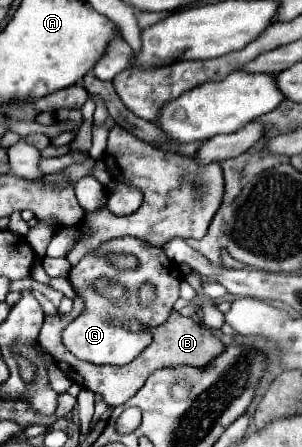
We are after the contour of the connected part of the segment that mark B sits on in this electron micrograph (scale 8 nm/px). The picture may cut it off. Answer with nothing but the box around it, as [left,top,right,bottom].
[38,298,224,408]

